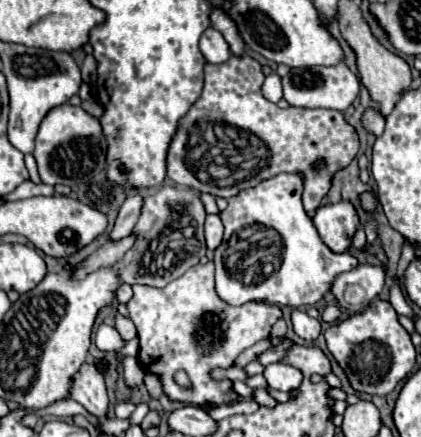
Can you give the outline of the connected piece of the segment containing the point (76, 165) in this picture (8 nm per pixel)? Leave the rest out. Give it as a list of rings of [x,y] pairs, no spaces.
[[[60,104],[52,108],[40,124],[40,130],[36,136],[34,158],[38,162],[38,172],[44,184],[50,184],[50,186],[68,184],[70,188],[76,188],[86,178],[92,178],[96,170],[100,172],[104,170],[106,148],[108,148],[108,142],[104,138],[98,118],[90,116],[80,106]]]

